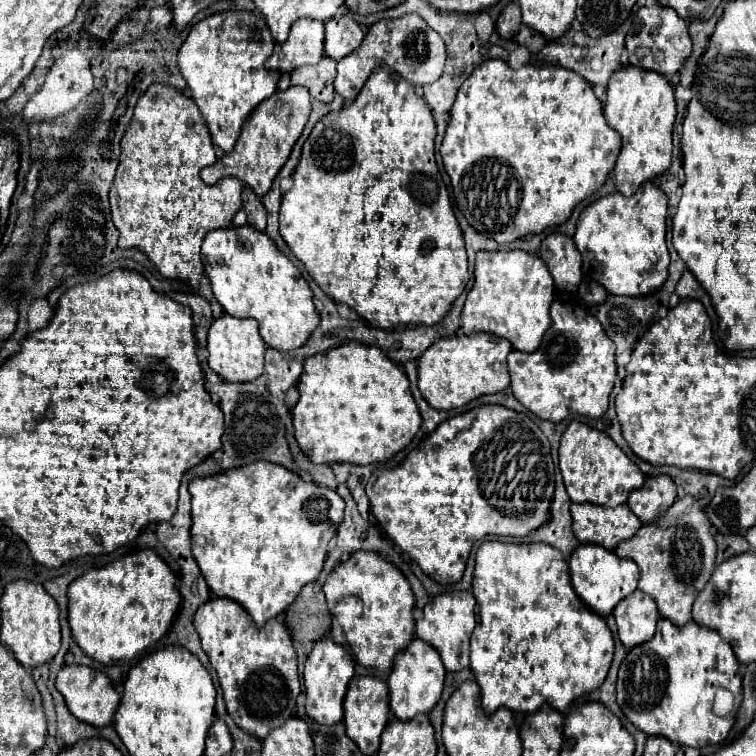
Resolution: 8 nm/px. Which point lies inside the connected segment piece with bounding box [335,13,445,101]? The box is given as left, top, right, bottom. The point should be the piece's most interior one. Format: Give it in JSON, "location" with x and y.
{"location":[408,45]}

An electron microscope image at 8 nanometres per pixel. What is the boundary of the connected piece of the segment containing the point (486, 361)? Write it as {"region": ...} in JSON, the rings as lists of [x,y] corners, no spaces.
{"region":[[[491,333],[453,335],[449,339],[439,339],[419,357],[419,391],[433,409],[453,409],[481,395],[499,393],[509,385],[509,351],[511,343]]]}

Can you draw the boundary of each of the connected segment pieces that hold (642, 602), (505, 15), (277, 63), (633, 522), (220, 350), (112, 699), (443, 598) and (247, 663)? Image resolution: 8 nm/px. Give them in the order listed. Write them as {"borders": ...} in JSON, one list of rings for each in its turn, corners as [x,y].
{"borders":[[[[637,589],[633,595],[621,599],[621,603],[613,609],[613,617],[617,621],[621,643],[631,649],[655,635],[659,611],[655,601]]],[[[513,1],[513,3],[509,3],[509,5],[501,11],[501,15],[499,15],[499,19],[497,19],[497,31],[499,31],[501,37],[511,39],[511,37],[517,35],[519,25],[521,25],[521,9],[519,9],[517,3]]],[[[297,19],[291,27],[289,39],[275,45],[275,51],[265,61],[265,67],[291,73],[301,65],[315,65],[323,57],[323,41],[325,29],[321,21]]],[[[571,503],[573,533],[579,543],[597,543],[613,549],[619,541],[629,539],[641,527],[629,507],[593,507],[593,503]]],[[[223,313],[215,319],[207,333],[207,351],[209,351],[209,367],[223,377],[225,381],[253,381],[263,371],[263,357],[265,357],[265,343],[259,337],[259,325],[255,319],[237,319]]],[[[65,665],[57,679],[55,679],[55,687],[57,691],[65,697],[65,703],[69,707],[69,711],[79,719],[79,721],[85,721],[93,727],[105,727],[113,721],[113,715],[119,707],[119,693],[113,689],[111,681],[107,675],[99,673],[99,671],[93,671],[85,665]]],[[[453,591],[445,595],[435,595],[423,607],[423,617],[415,621],[415,635],[439,651],[447,671],[461,671],[469,667],[469,637],[477,625],[475,605],[477,603],[471,591]]],[[[213,597],[209,599],[209,603],[203,603],[197,609],[193,625],[197,627],[203,651],[207,653],[211,667],[219,675],[219,683],[223,689],[229,715],[245,733],[265,739],[271,729],[279,727],[285,719],[289,719],[295,713],[295,699],[301,693],[301,681],[297,673],[297,655],[291,645],[289,631],[279,619],[269,619],[265,627],[257,629],[249,613],[237,601],[227,599],[227,597]]]]}

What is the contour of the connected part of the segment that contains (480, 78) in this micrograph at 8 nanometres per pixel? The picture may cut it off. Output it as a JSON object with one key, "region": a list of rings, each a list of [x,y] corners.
{"region":[[[489,59],[485,63],[481,63],[477,67],[477,71],[473,71],[473,75],[469,75],[469,79],[465,79],[465,83],[461,85],[461,91],[457,93],[457,99],[453,103],[451,109],[451,119],[445,131],[445,139],[441,145],[441,157],[443,157],[443,165],[445,171],[451,177],[451,185],[453,185],[453,197],[457,207],[461,209],[461,213],[465,215],[465,219],[469,221],[469,225],[473,229],[477,229],[479,233],[483,233],[489,239],[495,239],[497,243],[511,243],[519,237],[525,237],[527,233],[541,233],[545,227],[553,227],[553,225],[561,225],[565,223],[575,205],[579,201],[583,201],[587,195],[591,195],[593,191],[597,191],[607,175],[611,173],[615,159],[619,155],[619,133],[615,129],[609,127],[609,123],[603,117],[603,105],[601,101],[595,97],[591,83],[585,81],[581,75],[573,73],[571,69],[565,67],[535,67],[535,65],[523,65],[519,69],[511,69],[505,61],[501,59]]]}

